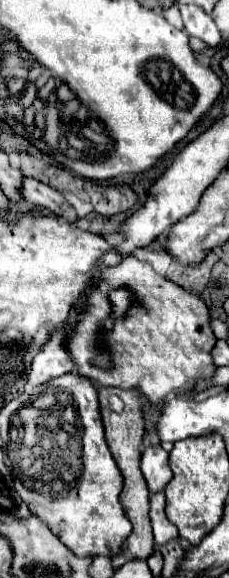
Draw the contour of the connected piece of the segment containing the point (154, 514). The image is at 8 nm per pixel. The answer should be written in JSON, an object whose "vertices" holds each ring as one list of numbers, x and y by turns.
{"vertices":[[164,492,150,496,150,520,152,520,152,530,154,530,154,540,158,546,178,538,176,526,166,518,166,496]]}

